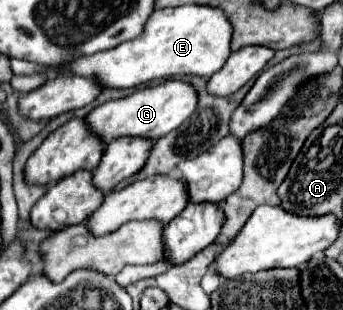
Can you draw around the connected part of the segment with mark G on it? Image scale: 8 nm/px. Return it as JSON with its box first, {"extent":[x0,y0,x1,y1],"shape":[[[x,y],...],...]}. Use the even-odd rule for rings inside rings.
{"extent":[85,80,197,142],"shape":[[[165,80],[155,86],[139,88],[133,94],[109,100],[101,106],[97,106],[85,120],[93,128],[95,134],[103,138],[103,142],[111,142],[117,136],[149,136],[149,138],[161,138],[169,134],[171,130],[179,128],[197,108],[197,90],[183,80]]]}

